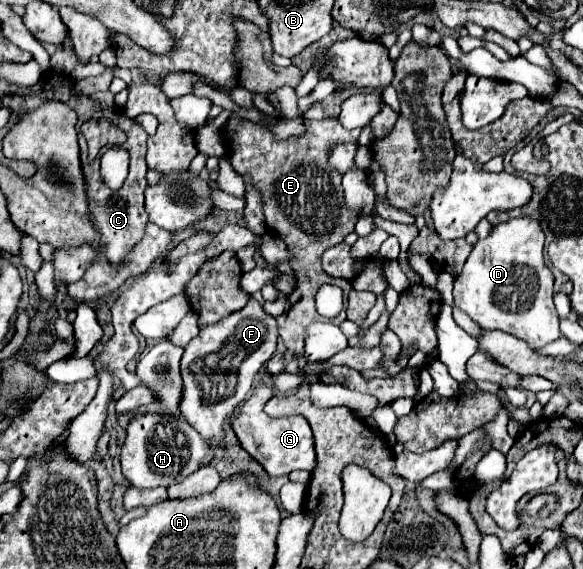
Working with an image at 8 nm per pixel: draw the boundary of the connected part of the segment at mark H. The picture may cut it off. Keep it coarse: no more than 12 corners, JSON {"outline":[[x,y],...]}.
{"outline":[[180,416],[128,422],[120,464],[136,488],[170,486],[214,448]]}

